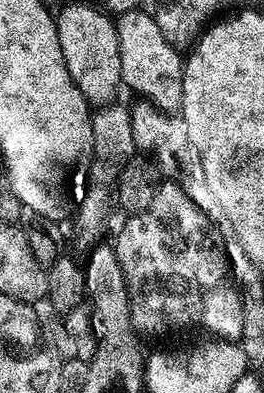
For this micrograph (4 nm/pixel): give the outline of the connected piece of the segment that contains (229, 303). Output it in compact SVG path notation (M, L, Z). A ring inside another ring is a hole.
M174 181L162 182L152 201L128 218L117 235L115 250L129 294L129 324L138 336L165 335L176 327L197 327L202 323L213 334L210 336L240 340L243 325L241 293L232 277L222 236L217 236L218 228L213 220Z

